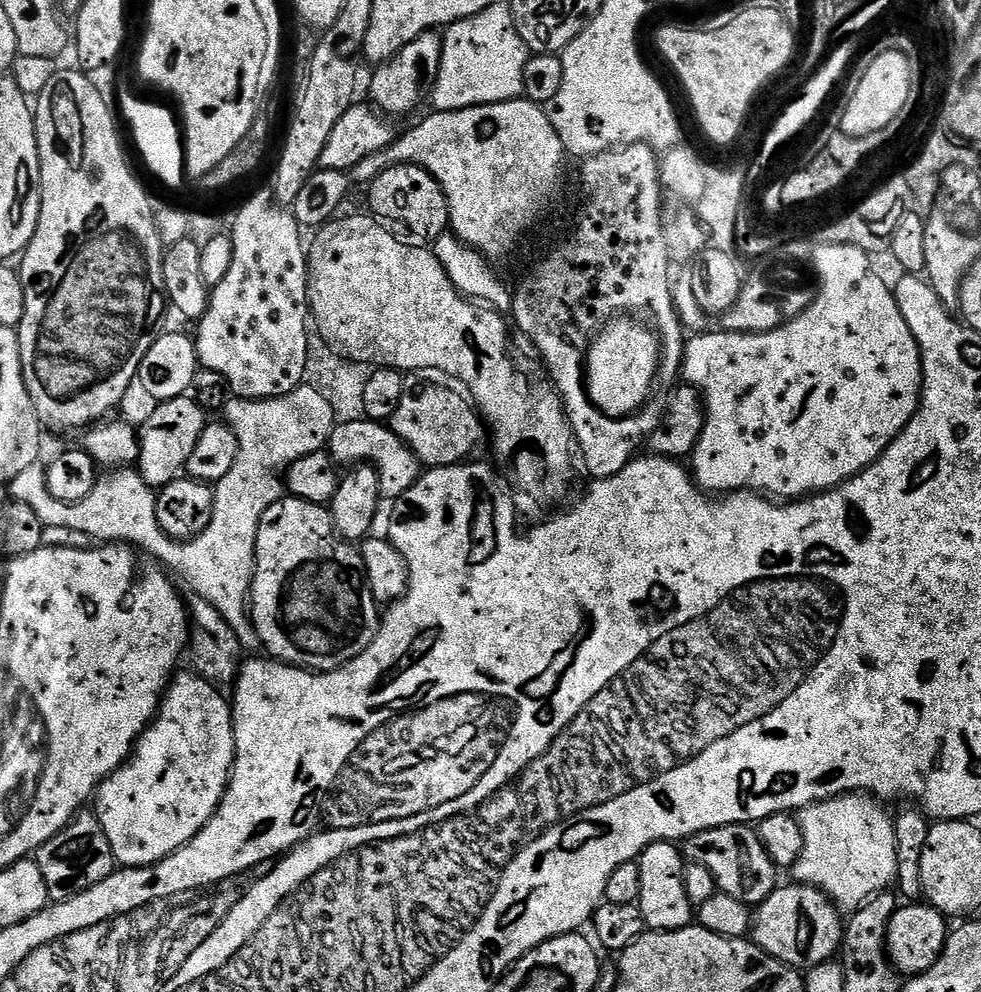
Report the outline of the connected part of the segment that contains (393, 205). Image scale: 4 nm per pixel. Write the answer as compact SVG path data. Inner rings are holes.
M399 164L386 170L380 177L371 181L368 204L373 213L384 222L409 222L415 224L422 233L443 235L450 228L450 209L439 182L417 164Z

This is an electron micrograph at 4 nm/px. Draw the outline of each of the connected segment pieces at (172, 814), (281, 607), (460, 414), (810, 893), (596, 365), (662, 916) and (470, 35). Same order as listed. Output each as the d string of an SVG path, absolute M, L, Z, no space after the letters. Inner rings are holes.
M191 671L183 672L172 682L158 715L140 737L134 755L117 772L112 773L98 790L98 819L108 835L117 865L124 868L145 868L157 864L191 842L208 825L224 801L232 770L236 767L236 738L231 703L226 696L224 700L220 693L223 691L212 681Z
M288 494L283 500L274 502L274 506L270 506L270 510L266 510L256 539L256 577L252 580L250 618L252 616L260 630L260 640L268 647L267 655L269 657L297 668L306 668L316 672L332 672L336 668L342 668L354 658L358 658L358 654L362 654L366 650L366 646L370 646L370 642L374 642L382 619L382 608L376 604L379 604L378 597L372 592L368 581L363 551L355 543L345 540L340 535L332 520L332 513L325 505L315 504L309 500L300 500L297 496Z
M436 368L407 373L404 377L404 387L402 402L398 402L398 410L394 410L390 421L392 431L406 442L425 469L445 468L451 464L467 461L471 457L468 455L475 450L476 443L480 440L480 428L482 432L482 417L470 399L469 393L463 387L449 382L444 373Z
M791 883L785 888L784 885L777 886L770 894L770 898L763 900L755 909L750 939L766 954L778 958L784 964L789 964L791 968L807 970L819 964L825 964L841 951L845 921L842 919L842 913L835 902L822 889L816 888L813 884Z
M624 314L621 315L619 318L613 318L608 321L607 324L604 325L603 328L600 329L598 335L591 341L590 347L586 353L586 391L589 396L592 398L593 404L599 406L601 411L606 412L612 416L630 416L641 411L640 408L643 406L644 403L648 400L648 395L651 394L652 388L654 389L654 385L656 384L656 371L660 368L660 350L662 347L662 341L657 335L655 331L651 327L648 328L646 325L643 324L643 319L640 318L633 318L631 315Z
M657 840L638 857L642 890L639 906L642 910L645 929L654 932L673 932L689 927L694 920L694 906L686 894L684 877L684 853L675 843Z
M497 2L485 12L447 25L436 87L430 93L437 112L457 112L483 104L519 100L525 95L524 75L530 59L528 44L518 34L511 3Z

